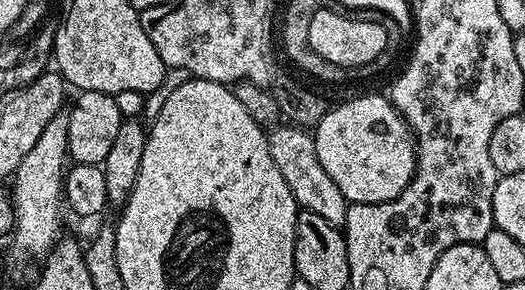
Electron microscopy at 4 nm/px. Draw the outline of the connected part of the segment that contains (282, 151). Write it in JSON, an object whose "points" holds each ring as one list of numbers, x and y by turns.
{"points":[[292,123,278,124,272,132,268,134,271,159,275,159,279,175,287,179,287,187,291,187,291,195,297,200,298,206,307,211,315,211,315,215,327,219,327,223,344,226,350,202,345,200,343,191,335,187,331,175,323,171,323,163,319,163,319,155,315,151,312,132]]}

